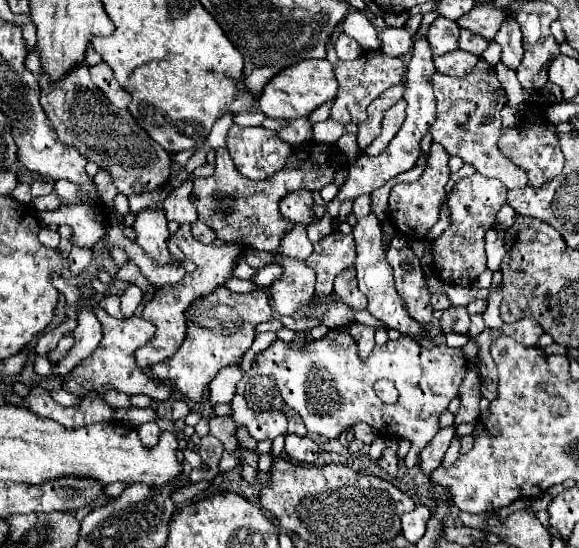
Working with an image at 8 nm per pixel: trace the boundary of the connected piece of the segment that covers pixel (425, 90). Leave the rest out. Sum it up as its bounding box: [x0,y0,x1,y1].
[325,34,435,218]

